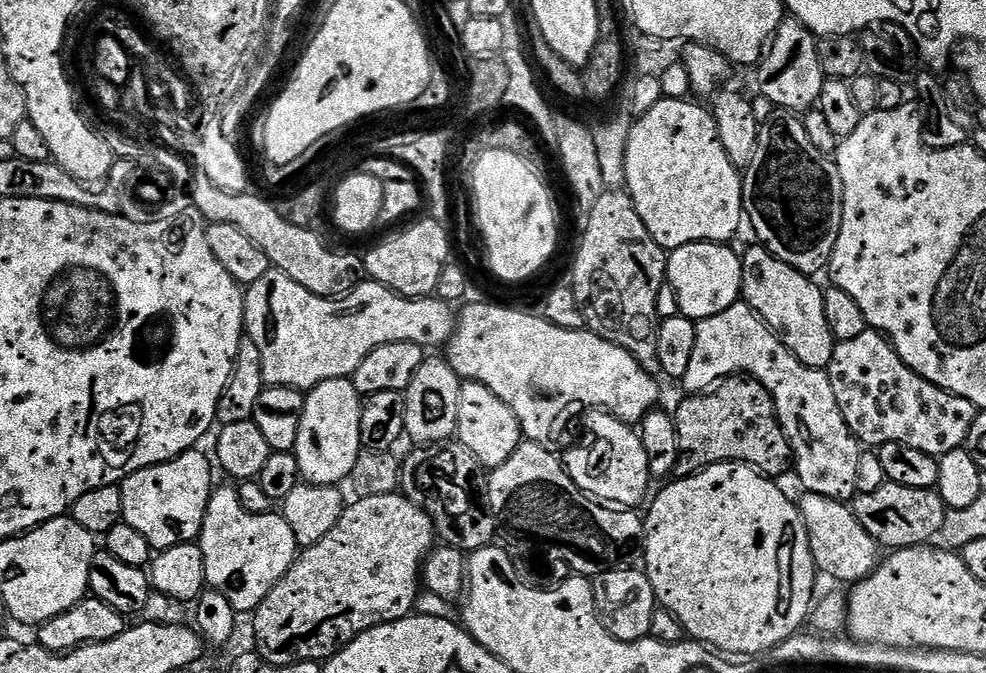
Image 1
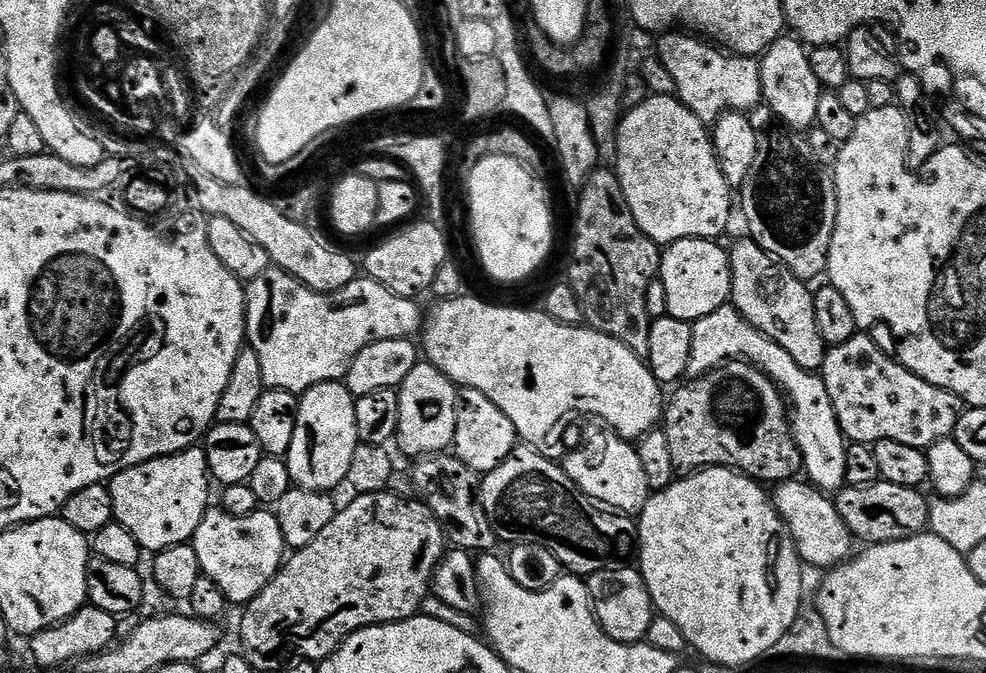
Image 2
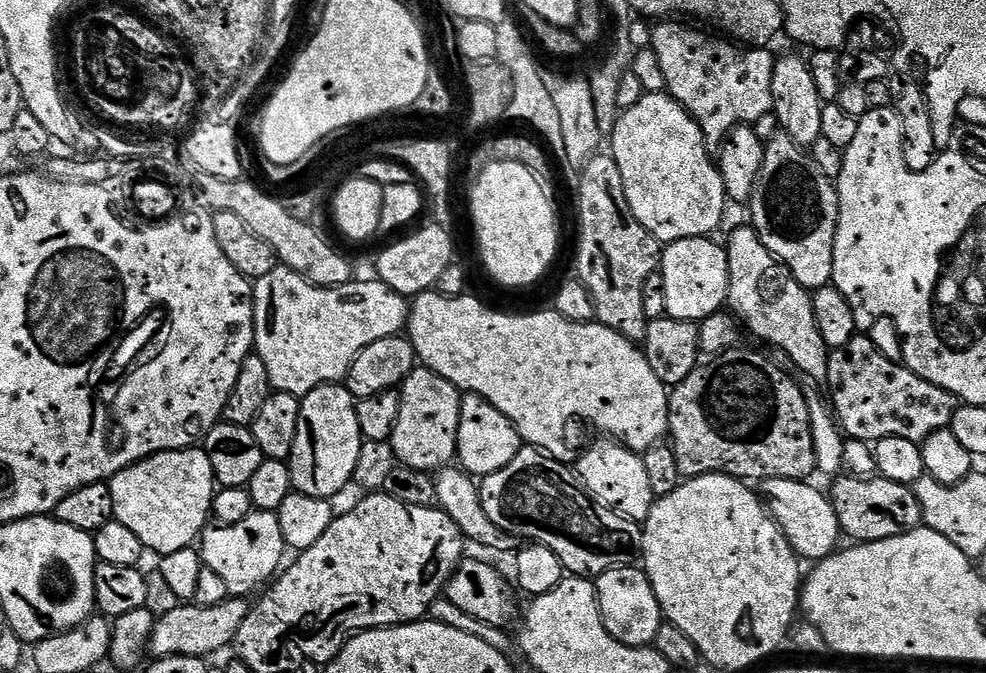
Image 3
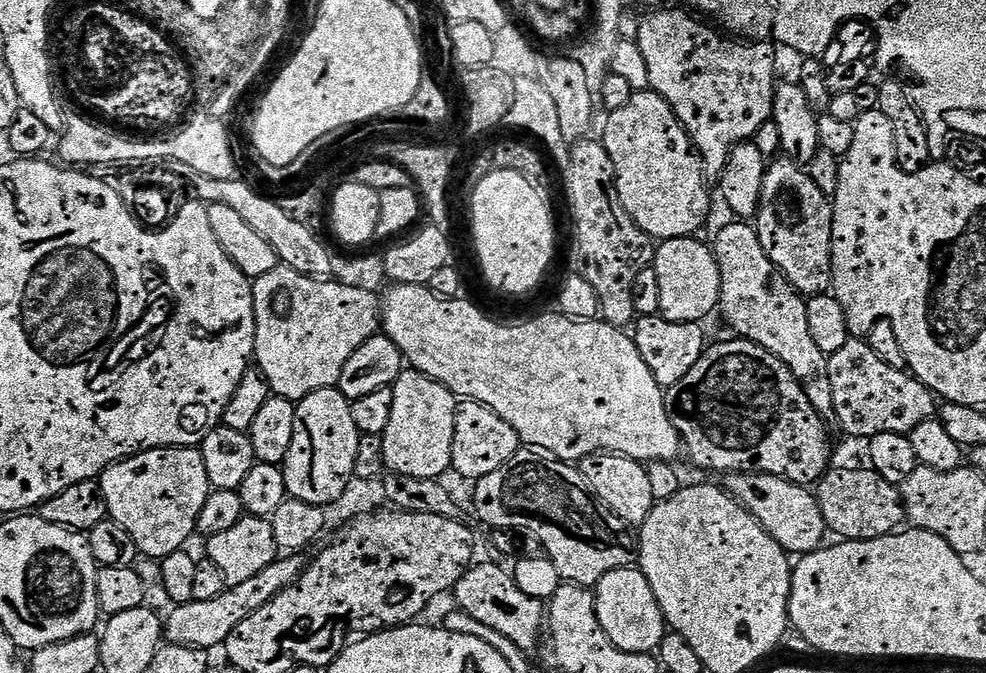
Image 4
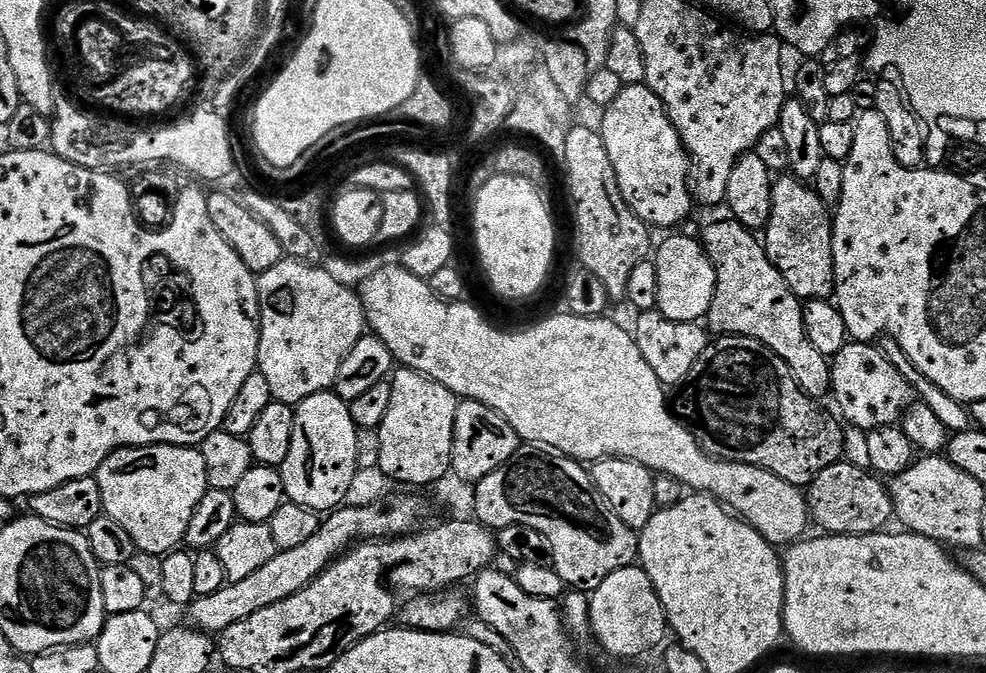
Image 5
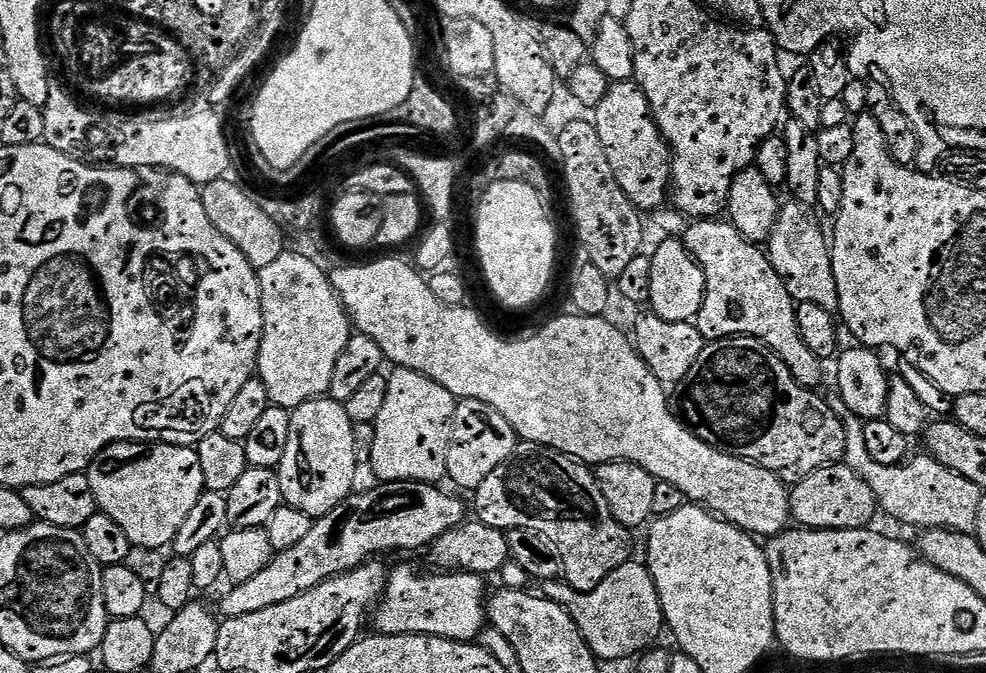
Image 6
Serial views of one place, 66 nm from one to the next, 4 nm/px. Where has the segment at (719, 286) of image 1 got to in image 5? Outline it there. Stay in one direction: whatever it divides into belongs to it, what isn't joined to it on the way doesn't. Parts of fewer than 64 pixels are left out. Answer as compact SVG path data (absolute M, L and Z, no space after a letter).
M668 234L664 241L659 244L654 252L654 259L656 261L656 269L658 270L658 302L656 303L656 307L658 311L666 317L666 319L672 319L674 322L678 323L697 323L703 321L705 317L707 317L708 311L710 310L710 306L714 302L714 290L716 289L716 271L714 270L714 266L710 262L710 258L708 257L707 252L704 250L704 245L701 243L699 239L696 240L692 236L672 236L676 234Z

